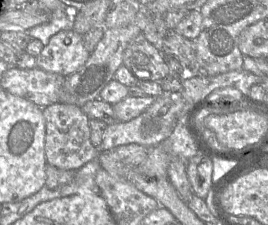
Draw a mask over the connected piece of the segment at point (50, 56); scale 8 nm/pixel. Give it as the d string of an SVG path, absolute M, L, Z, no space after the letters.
M72 29L61 30L50 37L36 57L36 67L64 77L78 70L88 59L83 35Z

